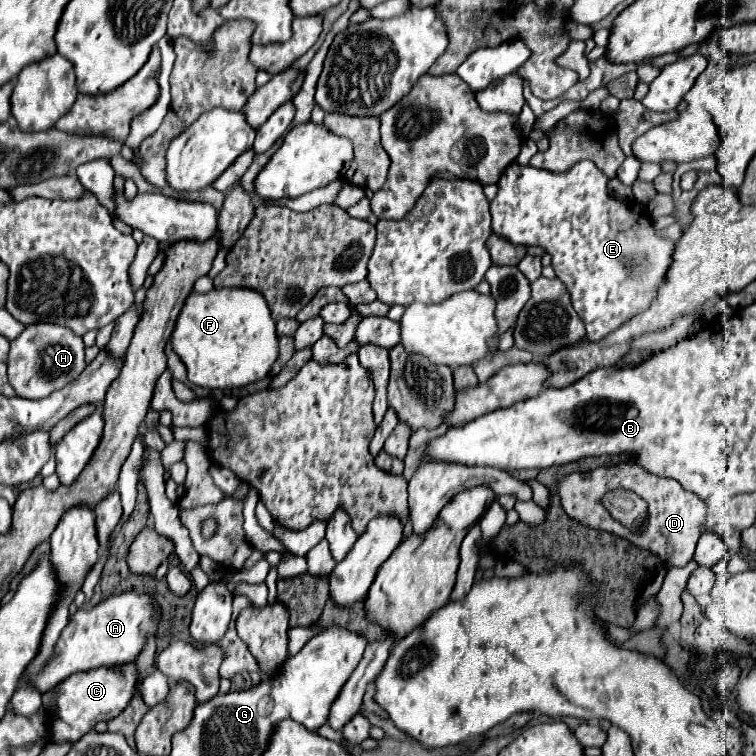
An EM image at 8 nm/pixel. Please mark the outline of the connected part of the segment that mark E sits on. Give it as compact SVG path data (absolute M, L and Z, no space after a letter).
M579 161L565 173L551 173L545 169L513 163L503 171L497 183L499 191L489 203L491 231L495 235L513 245L543 247L545 253L551 255L551 267L567 287L573 309L585 323L589 341L603 339L631 317L651 307L657 287L665 281L667 269L671 267L671 255L675 251L675 241L659 237L645 211L643 225L639 225L641 211L635 209L631 201L623 203L615 195L609 195L607 181L609 179L603 175L603 171L599 171L591 161Z

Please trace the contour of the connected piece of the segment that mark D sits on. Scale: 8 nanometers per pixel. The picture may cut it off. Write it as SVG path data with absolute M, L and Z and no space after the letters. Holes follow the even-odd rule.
M619 463L611 467L597 467L587 473L569 473L557 484L555 492L560 497L563 511L573 519L591 529L609 531L621 539L627 539L631 545L639 549L647 549L659 557L665 567L685 567L695 551L697 539L703 533L707 505L695 495L685 491L675 479L655 477L643 471L637 463ZM611 489L631 489L639 497L643 497L649 505L649 523L643 531L629 531L621 523L617 523L601 505L601 497Z

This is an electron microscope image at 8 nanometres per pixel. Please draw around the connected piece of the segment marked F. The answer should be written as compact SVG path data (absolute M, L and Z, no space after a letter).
M241 287L219 289L219 291L213 289L205 295L191 291L191 295L185 299L185 305L171 333L171 347L185 363L187 379L193 385L205 389L237 389L255 383L259 379L265 379L279 353L277 341L279 339L275 333L275 321L271 319L271 311L263 301L263 295L253 289L241 289Z

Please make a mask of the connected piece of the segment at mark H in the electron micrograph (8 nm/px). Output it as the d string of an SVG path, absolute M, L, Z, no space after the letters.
M53 323L29 325L15 341L11 341L7 367L9 367L7 371L9 383L19 397L43 399L49 397L53 391L63 389L71 381L75 381L75 377L87 367L85 345L83 339L67 327L53 325Z

